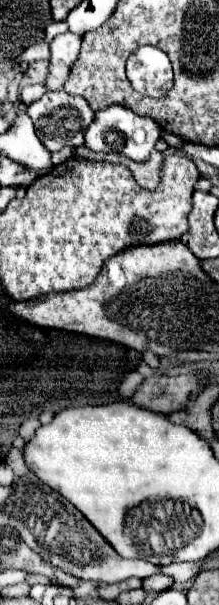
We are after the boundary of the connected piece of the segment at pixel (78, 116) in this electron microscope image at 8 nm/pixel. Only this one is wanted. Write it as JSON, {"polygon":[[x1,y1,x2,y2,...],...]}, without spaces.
{"polygon":[[45,92,37,102,29,106,27,112,35,124,35,132,41,138,41,144,49,152,57,152,65,146,83,146,85,128,91,124,95,116,95,112,89,108,89,104,85,104,85,100,81,100,81,96,71,96,67,92]]}

